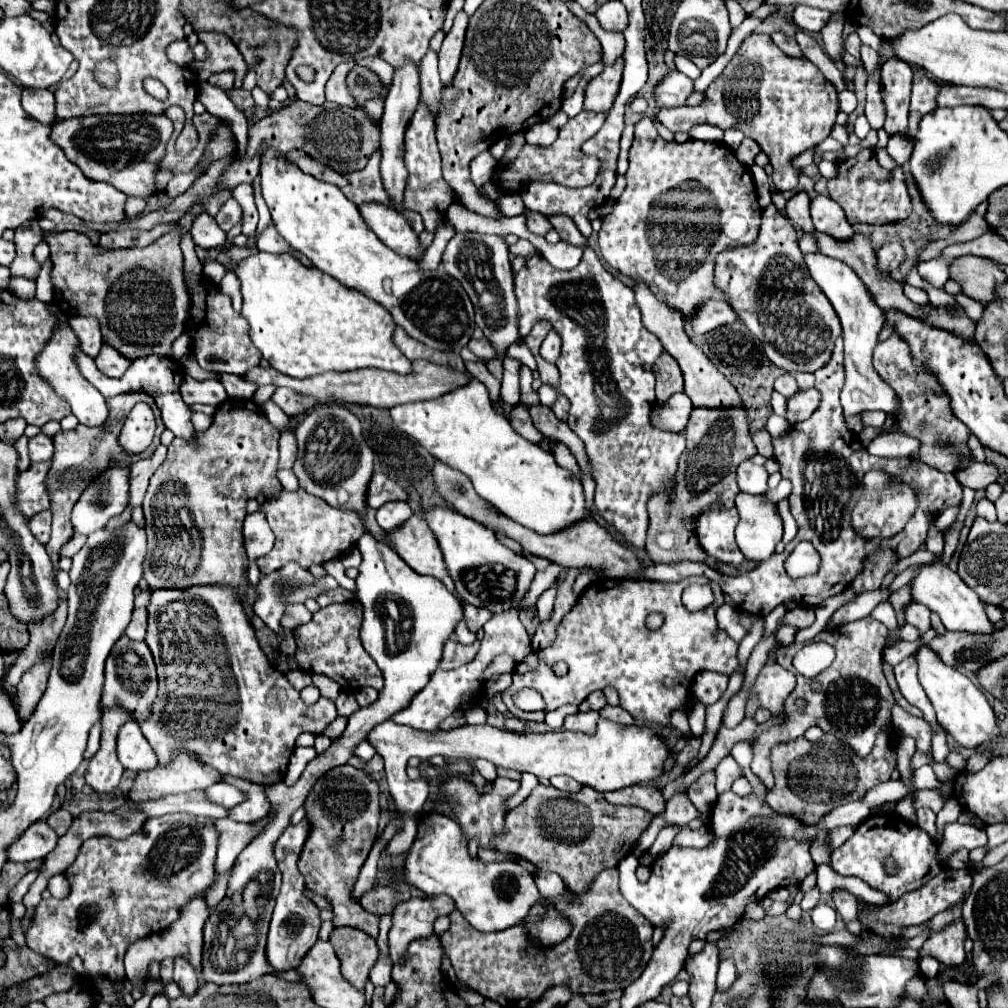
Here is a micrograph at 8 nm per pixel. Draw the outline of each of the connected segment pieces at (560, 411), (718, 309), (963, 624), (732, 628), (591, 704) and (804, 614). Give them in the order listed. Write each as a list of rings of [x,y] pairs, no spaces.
[[[558,391],[558,397],[556,397],[556,401],[552,403],[552,411],[554,411],[554,415],[558,417],[558,419],[562,419],[562,421],[566,421],[566,417],[568,417],[568,407],[570,407],[570,403],[568,403],[568,399],[564,397],[564,395],[560,395],[560,391]]]
[[[708,301],[708,305],[704,305],[700,313],[696,313],[696,321],[686,321],[686,327],[694,335],[706,335],[716,327],[724,327],[734,321],[738,321],[738,315],[732,305],[728,305],[726,301]]]
[[[924,565],[918,575],[912,579],[912,601],[924,603],[930,611],[936,611],[948,631],[966,631],[990,635],[996,631],[996,625],[988,619],[982,599],[974,589],[970,589],[960,577],[950,571],[946,565]]]
[[[720,605],[716,611],[716,619],[720,629],[724,629],[734,641],[742,641],[742,637],[746,635],[746,627],[740,623],[740,611],[736,605]]]
[[[596,691],[596,693],[592,693],[592,695],[588,695],[582,703],[580,703],[580,711],[600,711],[602,707],[606,705],[606,697],[604,697],[604,693],[602,691]]]
[[[798,605],[796,609],[788,611],[788,613],[780,619],[778,627],[782,627],[782,625],[794,625],[794,627],[798,627],[798,629],[804,629],[804,627],[810,627],[812,623],[814,623],[814,609],[812,609],[812,607]]]

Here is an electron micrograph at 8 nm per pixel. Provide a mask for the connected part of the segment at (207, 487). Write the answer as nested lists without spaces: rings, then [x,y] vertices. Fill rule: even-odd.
[[[226,399],[224,405],[218,407],[214,421],[210,425],[210,429],[196,433],[196,437],[200,437],[200,445],[192,447],[192,445],[184,445],[184,441],[174,439],[168,445],[168,455],[166,461],[156,469],[156,473],[150,479],[146,497],[144,497],[144,517],[146,517],[146,535],[148,535],[148,555],[144,561],[144,579],[148,581],[148,585],[152,589],[180,589],[180,587],[194,587],[194,585],[224,585],[234,589],[234,593],[238,595],[238,601],[244,607],[244,613],[248,617],[248,621],[254,617],[254,603],[258,599],[256,589],[250,585],[246,571],[248,571],[248,557],[246,557],[246,549],[244,549],[244,539],[242,539],[242,523],[246,517],[246,501],[256,497],[258,493],[264,493],[266,497],[270,497],[272,493],[276,493],[276,489],[280,489],[282,485],[276,481],[276,465],[278,465],[278,437],[280,431],[276,427],[270,425],[268,417],[264,415],[262,407],[258,407],[254,401],[248,399]]]

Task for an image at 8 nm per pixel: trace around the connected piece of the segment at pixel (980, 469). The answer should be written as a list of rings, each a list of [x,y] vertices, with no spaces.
[[[970,463],[968,467],[956,473],[956,479],[960,485],[970,487],[974,491],[986,489],[990,483],[996,481],[996,467],[988,463]]]

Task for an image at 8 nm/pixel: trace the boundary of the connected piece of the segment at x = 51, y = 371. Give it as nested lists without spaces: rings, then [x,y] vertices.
[[[64,323],[60,329],[62,331],[52,333],[52,339],[48,341],[46,349],[36,359],[36,367],[40,369],[40,375],[56,389],[56,393],[60,393],[62,397],[68,399],[68,403],[72,407],[72,413],[78,417],[78,421],[82,425],[86,425],[86,427],[100,427],[108,419],[106,399],[100,395],[98,389],[94,389],[88,381],[84,381],[84,377],[80,377],[76,365],[72,363],[72,353],[76,353],[76,349],[80,349],[78,337],[74,337],[74,331],[70,329],[68,323]]]

